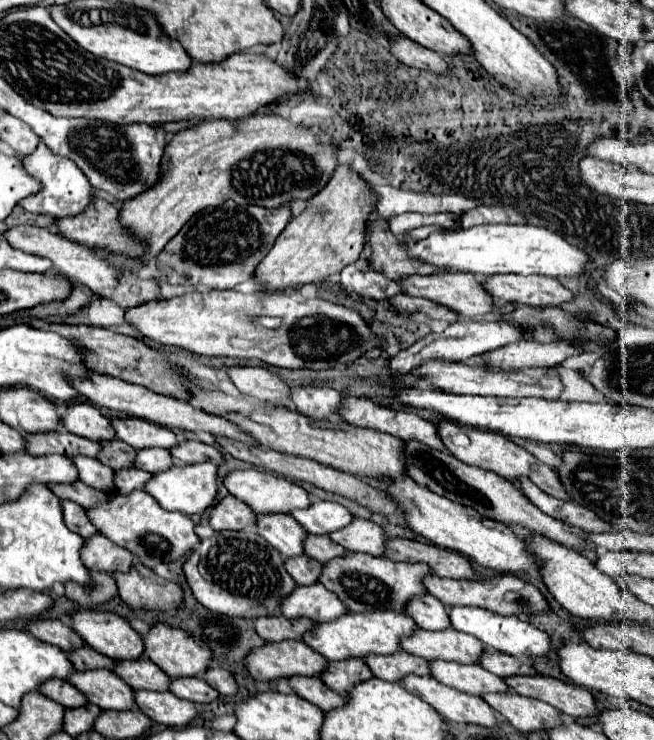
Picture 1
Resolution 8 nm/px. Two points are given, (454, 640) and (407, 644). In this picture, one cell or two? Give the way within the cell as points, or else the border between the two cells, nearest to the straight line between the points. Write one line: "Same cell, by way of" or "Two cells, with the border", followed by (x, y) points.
Same cell, by way of (430, 642)

